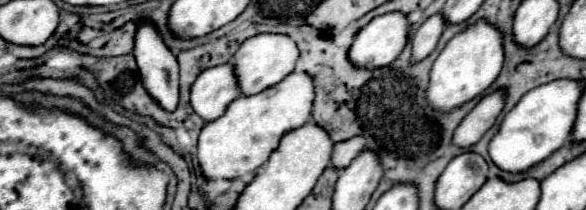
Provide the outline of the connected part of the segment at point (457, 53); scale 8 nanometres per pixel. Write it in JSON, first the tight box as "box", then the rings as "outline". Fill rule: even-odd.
{"box":[424,20,502,112],"outline":[[[480,20],[478,24],[456,34],[434,60],[434,66],[430,70],[430,82],[424,92],[426,102],[438,112],[452,112],[454,108],[460,108],[462,104],[480,96],[498,78],[502,62],[502,34],[488,22]]]}

